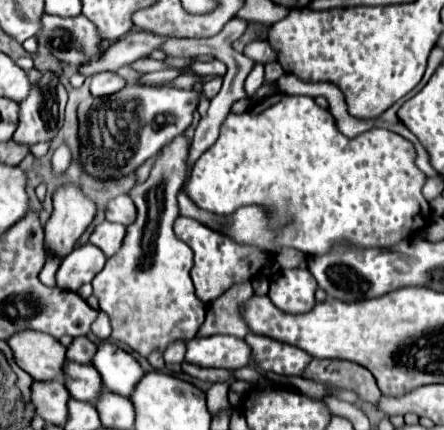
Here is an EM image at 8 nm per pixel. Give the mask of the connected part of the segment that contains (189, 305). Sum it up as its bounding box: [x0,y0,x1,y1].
[93,134,205,358]

